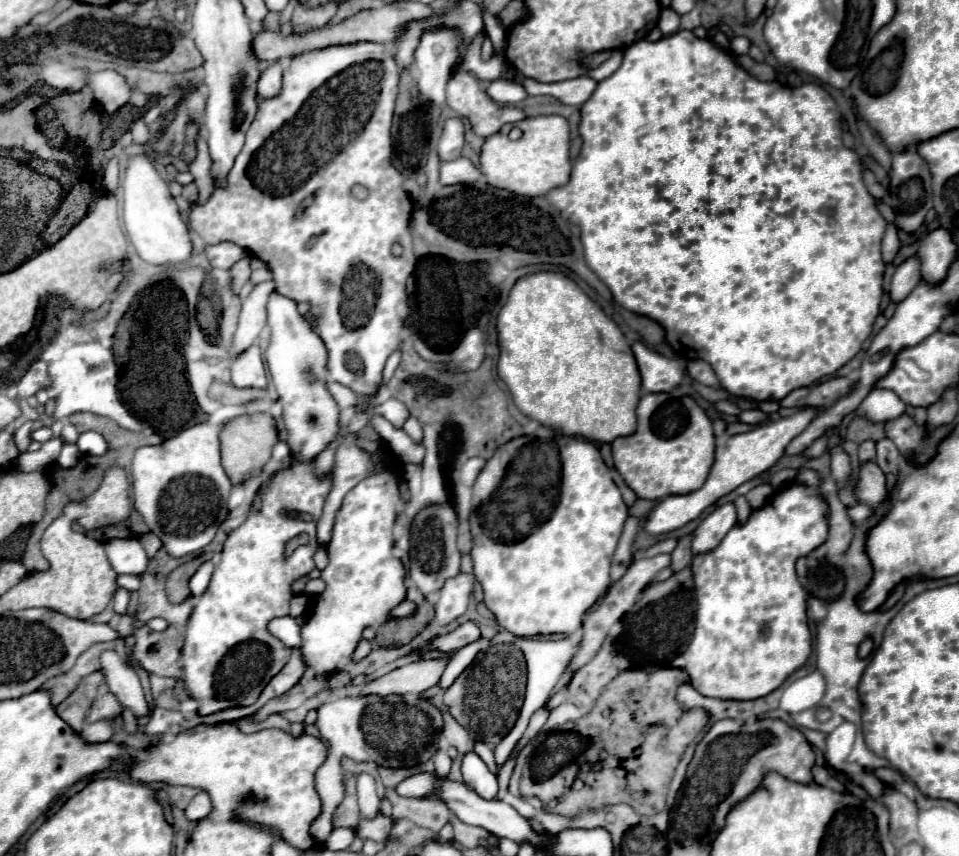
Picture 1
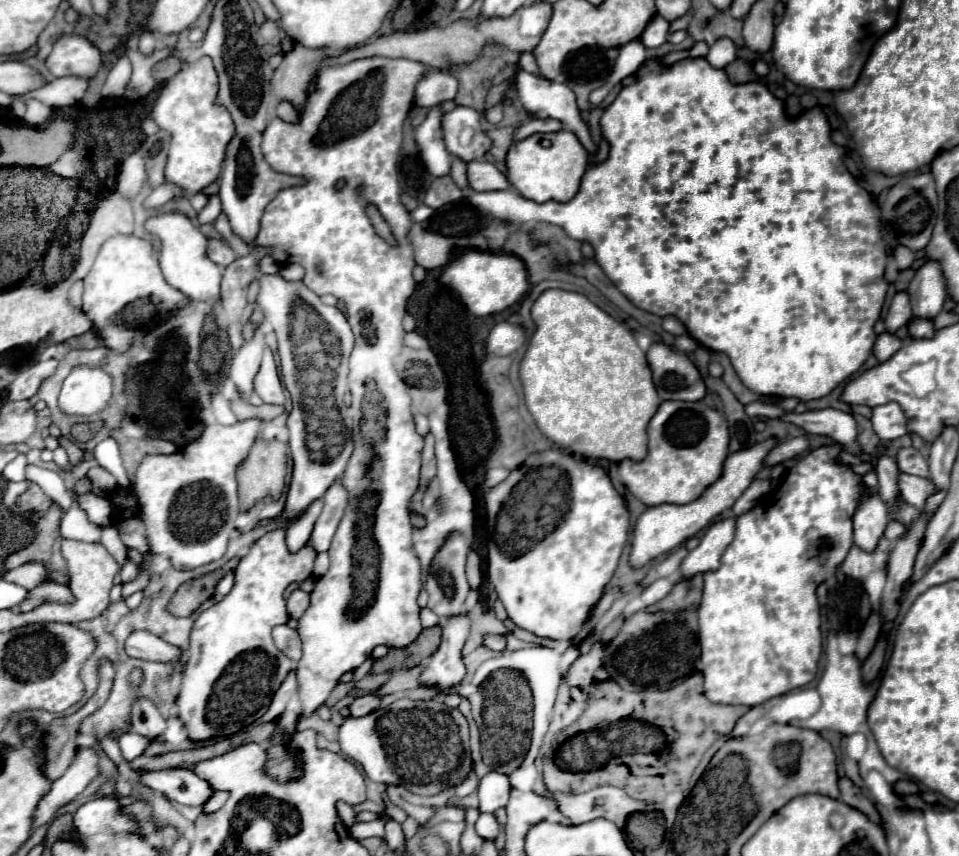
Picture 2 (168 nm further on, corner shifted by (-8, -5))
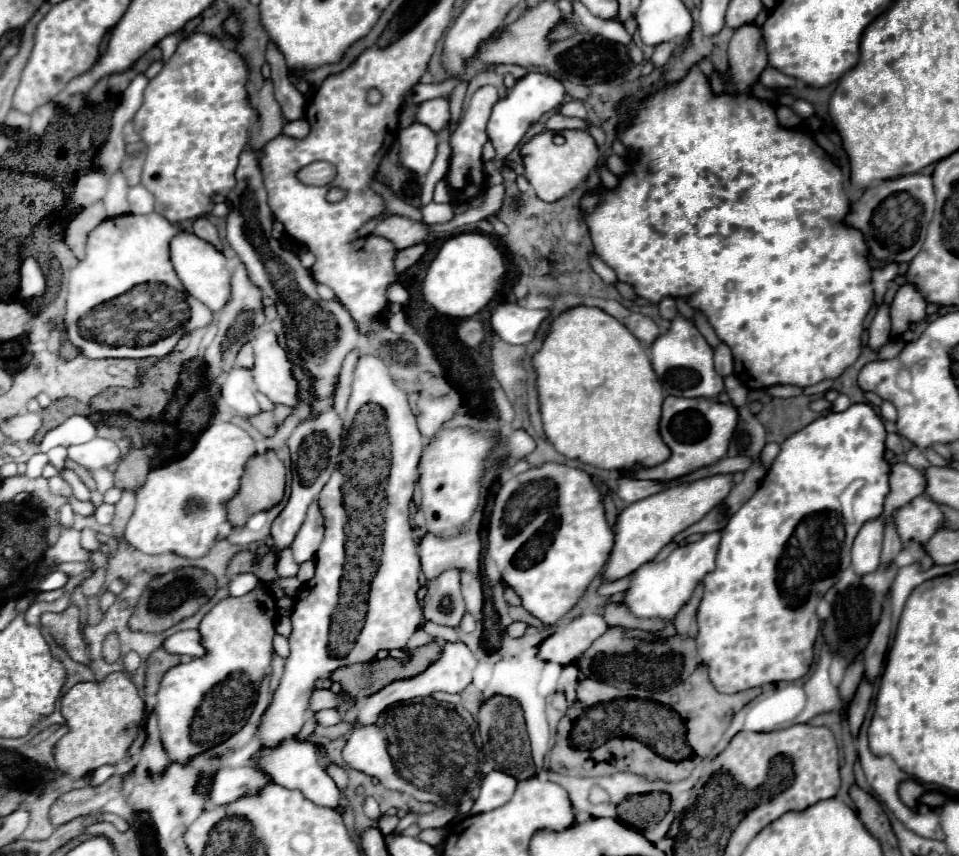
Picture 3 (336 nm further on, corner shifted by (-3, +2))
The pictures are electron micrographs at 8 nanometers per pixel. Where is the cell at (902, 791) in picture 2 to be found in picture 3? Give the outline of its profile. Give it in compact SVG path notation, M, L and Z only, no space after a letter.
M904 781L902 785L900 785L900 799L902 799L902 803L906 805L906 807L910 807L910 809L918 809L920 807L920 797L922 797L922 793L924 793L924 787L918 783L918 781Z

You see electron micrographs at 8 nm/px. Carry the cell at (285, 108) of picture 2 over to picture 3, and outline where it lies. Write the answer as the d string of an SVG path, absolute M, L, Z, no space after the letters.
M300 119L298 123L286 123L284 125L284 135L288 135L288 137L304 139L308 133L310 133L310 125L304 119Z

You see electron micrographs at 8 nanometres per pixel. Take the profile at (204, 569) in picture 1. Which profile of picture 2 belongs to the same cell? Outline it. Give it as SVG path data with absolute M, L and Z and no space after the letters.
M227 572L221 580L219 580L219 584L215 586L215 594L213 594L213 600L215 602L219 602L229 590L231 590L231 586L233 586L233 572Z

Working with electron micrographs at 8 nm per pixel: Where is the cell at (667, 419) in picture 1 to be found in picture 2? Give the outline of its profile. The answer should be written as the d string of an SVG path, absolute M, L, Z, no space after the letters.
M661 402L647 426L649 454L641 462L621 460L619 476L627 490L647 506L689 504L697 500L721 474L729 450L727 422L703 402Z

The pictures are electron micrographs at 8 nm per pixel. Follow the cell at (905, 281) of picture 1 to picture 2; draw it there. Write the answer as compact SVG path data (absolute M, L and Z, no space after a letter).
M897 292L893 296L891 308L885 316L885 324L887 324L887 332L895 332L897 328L905 326L911 318L911 300L907 292Z

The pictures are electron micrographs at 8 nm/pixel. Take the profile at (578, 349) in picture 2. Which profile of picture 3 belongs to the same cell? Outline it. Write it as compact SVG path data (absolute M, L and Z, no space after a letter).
M574 307L554 319L532 365L538 373L540 413L548 441L568 459L580 459L608 471L630 471L638 465L656 467L670 457L658 433L662 415L662 387L642 343L614 317L596 307Z

